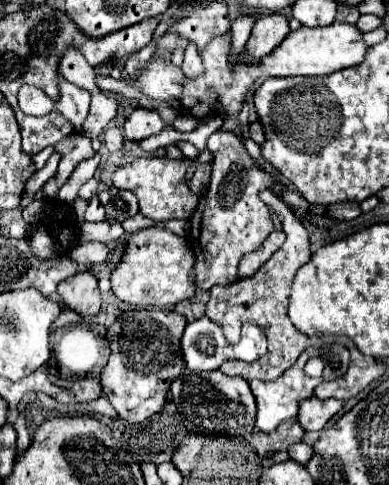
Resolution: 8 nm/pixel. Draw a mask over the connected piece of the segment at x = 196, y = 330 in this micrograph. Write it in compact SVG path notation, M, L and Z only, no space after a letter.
M200 317L186 325L180 349L184 353L184 365L194 373L214 371L234 357L232 345L224 339L220 325L208 317Z

